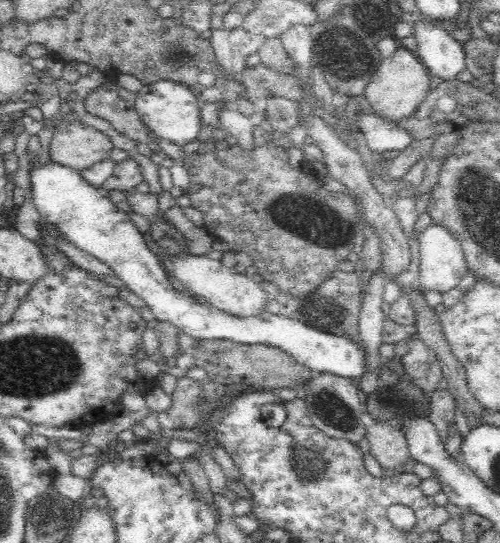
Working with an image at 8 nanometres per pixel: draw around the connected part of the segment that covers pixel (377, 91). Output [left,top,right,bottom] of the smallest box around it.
[364,47,434,121]

